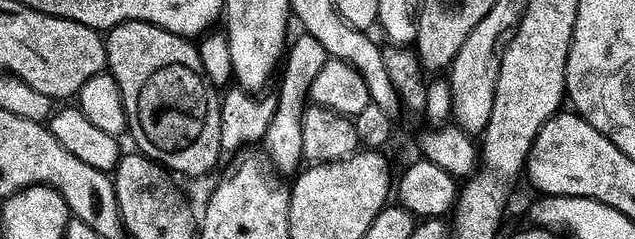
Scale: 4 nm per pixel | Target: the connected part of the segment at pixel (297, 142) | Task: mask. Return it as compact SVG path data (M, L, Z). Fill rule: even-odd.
M307 33L300 35L297 40L295 38L291 42L287 50L282 67L284 73L280 83L280 91L277 90L276 93L276 113L268 124L264 138L264 145L266 145L271 161L278 165L282 172L293 172L292 174L299 170L298 165L305 158L303 149L304 117L312 85L330 58L328 51L314 36Z

